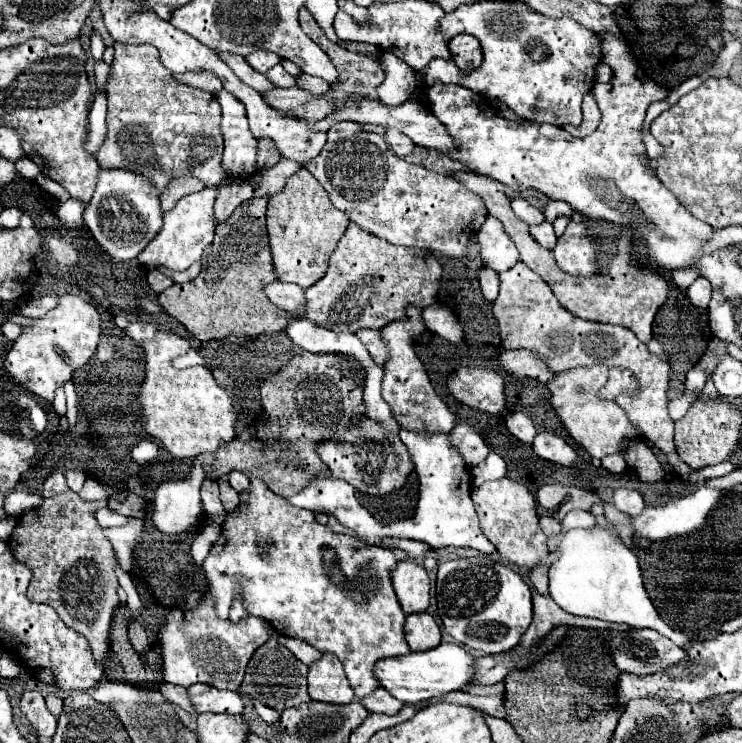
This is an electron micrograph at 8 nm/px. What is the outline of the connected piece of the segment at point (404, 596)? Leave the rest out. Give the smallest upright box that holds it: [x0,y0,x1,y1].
[392,559,430,615]

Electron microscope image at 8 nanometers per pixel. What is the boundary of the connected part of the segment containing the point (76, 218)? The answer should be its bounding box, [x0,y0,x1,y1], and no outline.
[58,199,82,227]

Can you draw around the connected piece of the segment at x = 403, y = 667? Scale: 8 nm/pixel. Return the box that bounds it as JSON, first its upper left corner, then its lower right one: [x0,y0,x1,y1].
[376,643,474,703]

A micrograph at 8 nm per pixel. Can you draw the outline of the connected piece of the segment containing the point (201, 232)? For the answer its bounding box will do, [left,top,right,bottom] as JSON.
[138,189,216,271]

